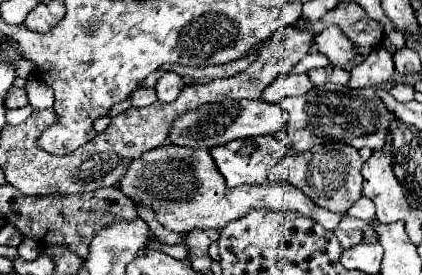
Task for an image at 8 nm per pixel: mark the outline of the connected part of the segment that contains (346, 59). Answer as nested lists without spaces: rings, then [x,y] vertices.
[[[328,25],[322,33],[314,38],[312,50],[320,52],[336,67],[352,63],[360,53],[352,47],[352,41],[338,29],[338,25]]]

